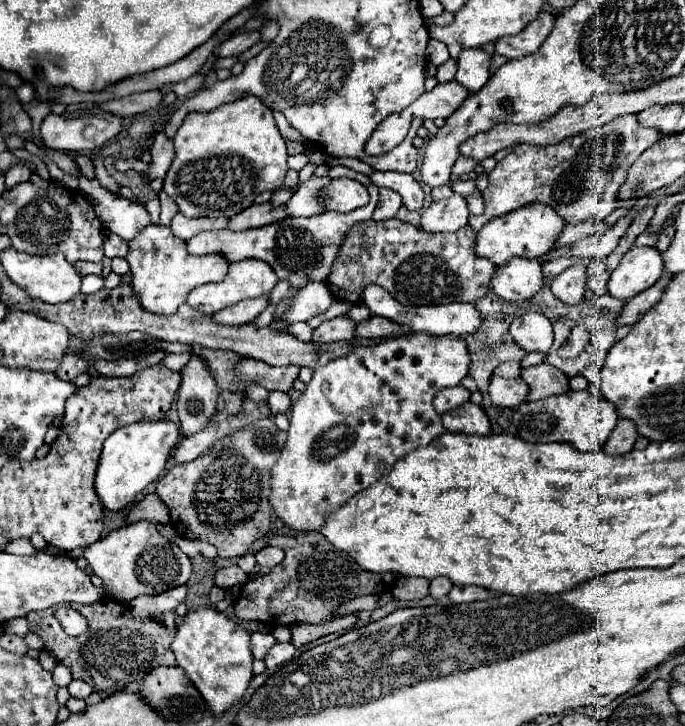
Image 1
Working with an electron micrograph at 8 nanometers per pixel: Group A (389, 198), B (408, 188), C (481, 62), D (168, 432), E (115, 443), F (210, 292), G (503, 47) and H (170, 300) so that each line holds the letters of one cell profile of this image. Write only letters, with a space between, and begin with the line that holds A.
A
B
C
D E
F
G
H

